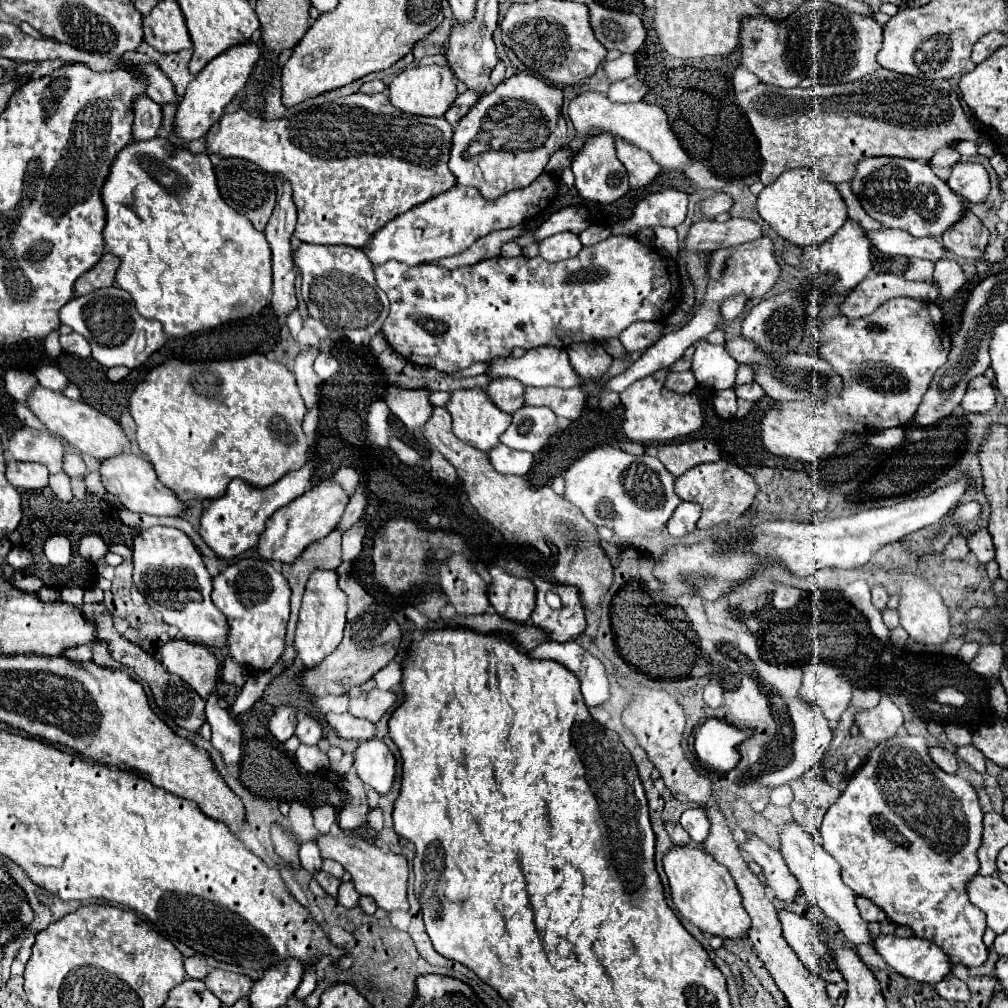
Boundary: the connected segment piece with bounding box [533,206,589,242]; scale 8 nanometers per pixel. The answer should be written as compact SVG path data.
M563 208L555 214L551 214L545 222L539 224L539 228L533 232L533 240L535 242L541 242L543 238L549 238L553 234L559 234L559 232L583 232L585 228L589 226L589 220L587 220L587 212L585 208Z

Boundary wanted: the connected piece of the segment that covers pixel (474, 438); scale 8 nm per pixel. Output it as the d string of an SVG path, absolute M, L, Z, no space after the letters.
M481 388L453 392L451 400L447 402L447 410L453 418L453 434L483 452L493 450L499 444L499 436L511 424L511 414L505 414L499 408L495 408L495 404L491 404L491 400L487 400L487 394Z

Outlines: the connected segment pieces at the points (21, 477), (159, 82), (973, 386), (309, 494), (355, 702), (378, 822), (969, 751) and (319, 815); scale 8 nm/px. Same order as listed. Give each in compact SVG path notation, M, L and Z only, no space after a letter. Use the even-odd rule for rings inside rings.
M17 462L7 464L7 480L23 490L39 490L47 486L47 468L35 462Z
M131 64L135 66L139 72L143 72L147 76L147 82L149 82L149 88L147 88L147 96L151 96L157 104L165 106L165 104L173 104L177 106L179 104L179 98L175 94L175 88L171 84L171 80L153 64Z
M977 376L971 380L967 394L963 398L963 408L967 412L987 412L995 406L995 386L987 376Z
M333 478L319 482L311 490L307 490L303 496L295 498L281 510L277 510L269 520L267 528L259 538L259 556L273 560L273 562L293 562L305 546L309 546L315 540L325 538L329 532L333 532L345 512L345 506L349 504L349 494L343 490L339 482Z
M373 688L349 700L349 714L357 718L365 718L369 722L379 722L379 718L393 706L393 702L395 702L393 692L383 692Z
M372 808L367 815L369 826L375 831L382 830L384 825L383 814L379 808Z
M969 744L969 746L959 746L959 748L955 750L955 754L957 754L959 758L963 758L969 766L973 766L977 772L985 774L987 758L983 756L983 752L981 752L981 750L977 750L977 748L973 748L973 746Z
M329 804L319 806L313 810L313 820L314 827L319 833L328 833L331 829L331 826L336 823L337 810Z

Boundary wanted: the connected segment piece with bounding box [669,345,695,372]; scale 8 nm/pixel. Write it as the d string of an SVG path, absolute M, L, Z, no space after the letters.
M693 345L690 346L680 359L669 367L670 370L673 372L683 372L690 370L692 367L692 357L694 351L695 348L693 348Z

